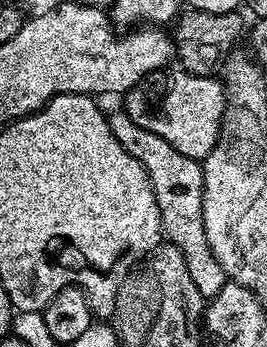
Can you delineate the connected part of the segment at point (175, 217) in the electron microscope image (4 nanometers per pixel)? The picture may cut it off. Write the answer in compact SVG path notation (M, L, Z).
M117 109L117 112L112 112L109 115L109 124L111 133L115 133L115 137L119 137L119 145L123 145L123 149L127 149L127 153L131 153L131 157L135 157L135 161L139 161L139 165L143 165L143 169L151 181L155 201L159 205L161 230L164 238L176 245L183 253L183 257L187 261L188 272L191 273L191 278L194 279L201 296L206 301L214 299L219 293L219 289L223 289L223 285L227 282L227 276L223 265L219 265L219 261L215 261L211 245L207 243L207 233L203 223L205 181L201 172L202 164L191 157L183 157L183 153L179 153L179 149L175 149L175 145L171 145L167 141L163 141L163 137L143 129L143 125L139 125L130 115L126 115L124 110Z

